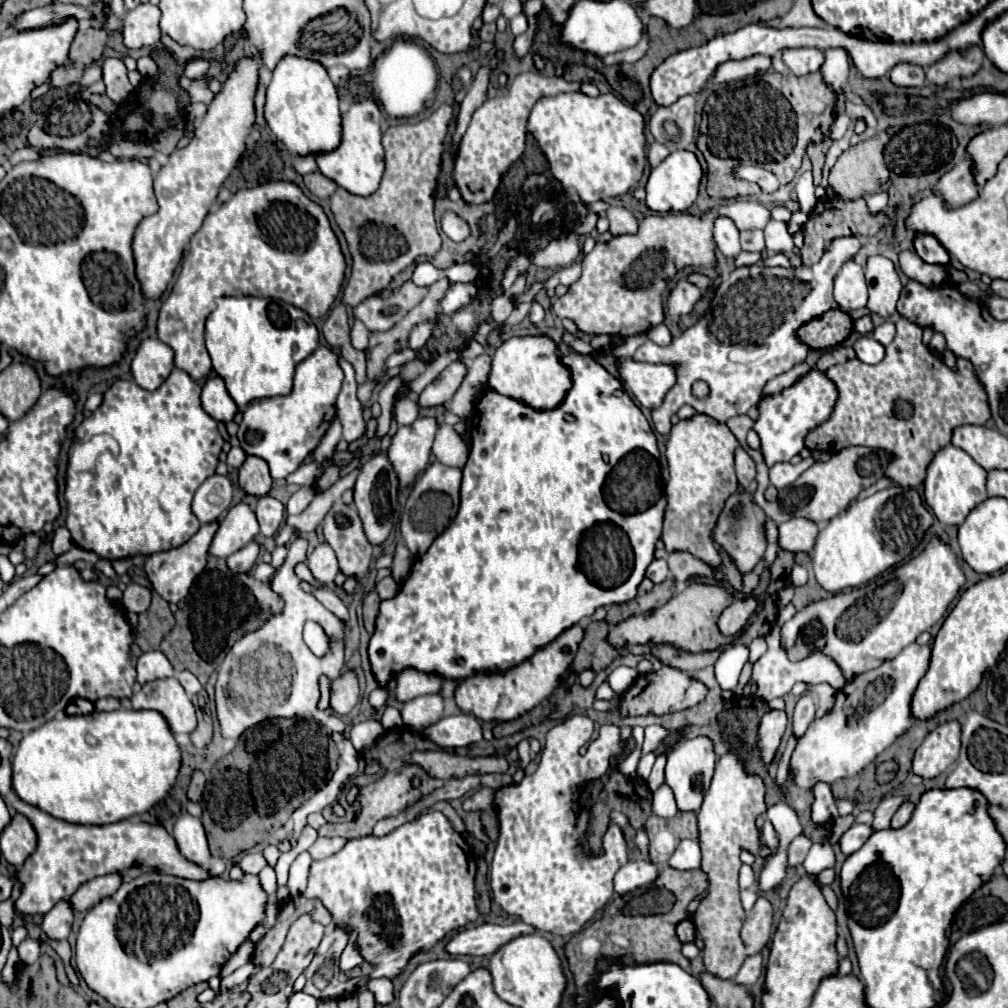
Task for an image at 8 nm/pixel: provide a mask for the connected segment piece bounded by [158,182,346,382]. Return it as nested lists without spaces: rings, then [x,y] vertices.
[[[268,182],[256,188],[238,190],[228,202],[210,212],[202,228],[192,236],[190,250],[182,260],[180,276],[160,308],[158,338],[174,350],[174,366],[184,370],[192,380],[200,382],[212,370],[210,356],[204,346],[204,322],[216,308],[220,296],[258,296],[284,300],[312,318],[328,314],[334,298],[340,292],[344,280],[344,256],[338,240],[330,228],[330,222],[322,208],[308,200],[302,190],[292,182]]]

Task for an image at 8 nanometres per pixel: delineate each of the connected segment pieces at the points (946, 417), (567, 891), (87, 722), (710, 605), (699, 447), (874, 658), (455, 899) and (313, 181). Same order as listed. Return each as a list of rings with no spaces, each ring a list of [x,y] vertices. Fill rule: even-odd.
[[[900,316],[900,318],[896,320],[896,338],[892,340],[892,344],[886,346],[886,356],[884,356],[882,362],[870,366],[870,364],[860,362],[860,360],[848,360],[848,362],[844,362],[844,364],[836,364],[836,366],[832,366],[832,368],[826,370],[828,378],[836,382],[836,388],[838,388],[838,402],[836,402],[836,406],[834,406],[834,412],[832,412],[830,420],[824,422],[822,426],[818,426],[814,432],[810,432],[810,434],[806,436],[806,448],[812,450],[812,452],[814,452],[814,450],[822,450],[822,452],[830,452],[830,454],[840,452],[840,450],[850,448],[850,446],[868,446],[868,448],[884,450],[884,452],[888,452],[888,454],[892,456],[890,462],[888,462],[888,466],[886,466],[884,476],[890,478],[894,484],[898,484],[898,486],[902,486],[902,488],[908,488],[908,486],[910,486],[910,488],[916,488],[916,486],[920,486],[922,480],[924,480],[924,472],[926,472],[928,462],[932,460],[932,456],[934,456],[940,448],[944,448],[944,446],[950,444],[950,434],[952,434],[952,430],[954,430],[956,426],[962,426],[962,424],[978,424],[978,426],[982,426],[982,424],[986,424],[986,422],[990,420],[988,394],[984,392],[984,386],[980,384],[980,380],[978,380],[978,376],[976,376],[976,370],[974,370],[972,364],[968,364],[968,360],[964,360],[964,358],[958,358],[956,368],[958,368],[956,372],[950,370],[950,368],[942,362],[942,356],[936,354],[934,350],[930,350],[930,348],[922,342],[922,328],[920,328],[920,324],[916,324],[914,320],[908,320],[908,318],[902,318],[902,316]]]
[[[570,718],[564,724],[552,728],[546,736],[546,746],[542,750],[540,766],[534,774],[524,776],[524,780],[516,786],[504,786],[496,792],[496,806],[500,818],[500,836],[498,846],[492,860],[492,894],[494,900],[512,916],[532,924],[540,932],[570,936],[582,930],[582,926],[596,914],[596,910],[604,908],[610,896],[614,894],[612,878],[622,864],[628,862],[626,842],[622,830],[614,824],[608,826],[604,834],[604,854],[592,858],[588,852],[582,850],[580,840],[586,834],[590,806],[586,804],[586,794],[580,794],[580,786],[590,780],[600,778],[606,774],[610,760],[623,751],[625,741],[620,737],[620,728],[615,725],[603,725],[599,729],[597,739],[589,743],[588,752],[572,754],[572,738],[570,738]]]
[[[114,710],[114,712],[92,712],[88,716],[64,716],[62,720],[50,720],[48,724],[42,724],[40,728],[32,730],[30,734],[26,734],[16,752],[14,752],[14,760],[12,760],[12,770],[14,770],[14,780],[12,780],[12,786],[14,786],[14,794],[24,800],[26,804],[30,806],[36,806],[40,808],[42,812],[54,816],[54,818],[60,818],[60,820],[66,820],[66,822],[74,822],[74,824],[112,824],[112,822],[120,822],[124,818],[130,818],[134,814],[142,814],[146,810],[150,810],[158,800],[162,800],[174,780],[176,780],[176,774],[178,774],[178,768],[180,768],[180,750],[178,750],[178,744],[164,720],[164,716],[160,716],[160,712],[156,710]],[[88,736],[92,736],[96,740],[96,744],[88,744]]]
[[[690,584],[684,592],[670,598],[664,606],[652,612],[646,612],[646,614],[630,616],[628,620],[614,626],[608,634],[608,644],[612,644],[614,648],[622,648],[626,644],[636,646],[636,644],[650,644],[650,642],[652,644],[672,644],[674,648],[680,648],[684,652],[710,652],[710,650],[718,650],[720,646],[724,648],[732,644],[732,638],[722,634],[722,644],[720,644],[720,630],[716,622],[722,610],[732,604],[732,600],[734,600],[732,594],[724,586]]]
[[[698,414],[688,420],[680,420],[672,426],[672,432],[666,442],[666,460],[668,460],[668,472],[670,478],[666,482],[666,512],[664,512],[664,530],[662,530],[662,542],[666,542],[668,552],[690,552],[692,556],[700,558],[704,564],[708,564],[714,570],[714,578],[722,580],[724,574],[724,562],[720,552],[716,550],[712,542],[712,528],[716,524],[718,514],[724,508],[724,502],[730,494],[738,490],[738,478],[734,470],[734,450],[736,450],[736,436],[730,432],[730,428],[706,414]]]
[[[938,536],[932,538],[916,558],[898,566],[894,570],[894,578],[896,584],[884,582],[874,592],[872,584],[866,584],[826,600],[810,602],[806,608],[796,612],[796,616],[814,616],[824,626],[826,646],[822,652],[836,660],[848,680],[878,668],[912,644],[918,634],[930,630],[944,618],[950,602],[966,584],[956,552]]]
[[[428,812],[382,838],[354,838],[334,856],[314,860],[304,896],[318,898],[330,910],[336,924],[346,924],[352,930],[356,928],[360,950],[364,958],[374,964],[378,978],[394,978],[416,950],[432,948],[450,930],[478,918],[474,876],[476,860],[466,840],[452,828],[450,820],[442,812]]]
[[[320,172],[306,174],[306,176],[304,176],[304,184],[306,184],[306,188],[308,188],[316,198],[320,198],[320,200],[330,198],[330,196],[334,194],[334,190],[336,190],[336,184],[334,184],[332,180],[328,180],[326,176],[322,176]]]

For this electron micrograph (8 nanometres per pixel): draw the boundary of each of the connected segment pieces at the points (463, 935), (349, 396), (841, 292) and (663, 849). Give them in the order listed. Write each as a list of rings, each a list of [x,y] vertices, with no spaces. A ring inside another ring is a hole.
[[[514,922],[510,926],[498,926],[498,924],[480,924],[474,928],[464,928],[458,934],[454,934],[448,944],[446,952],[452,956],[490,956],[494,950],[498,950],[508,940],[534,932],[532,926],[524,922]]]
[[[340,358],[340,368],[344,370],[344,382],[342,382],[342,392],[336,400],[338,420],[344,428],[344,440],[346,442],[356,442],[366,434],[366,420],[362,416],[362,404],[356,396],[354,368],[344,358]]]
[[[848,260],[834,278],[834,300],[846,312],[866,306],[868,290],[864,282],[864,272],[862,266],[854,260]]]
[[[678,812],[672,820],[651,815],[645,824],[648,824],[648,860],[654,864],[668,862],[682,838],[698,838],[696,828],[696,814],[694,812]]]

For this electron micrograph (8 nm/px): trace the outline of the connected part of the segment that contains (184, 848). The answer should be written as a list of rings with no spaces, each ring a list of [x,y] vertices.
[[[192,814],[180,816],[174,824],[174,838],[176,838],[180,852],[188,860],[192,860],[200,866],[210,864],[212,856],[208,852],[208,842],[206,842],[206,834],[204,834],[200,818],[196,818]]]

